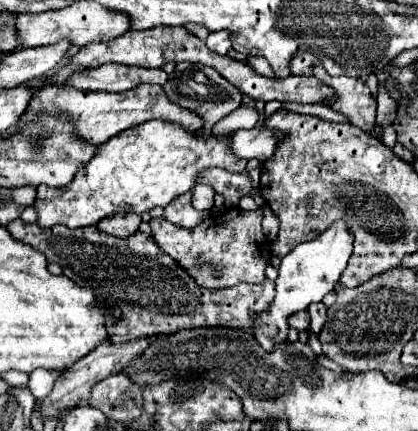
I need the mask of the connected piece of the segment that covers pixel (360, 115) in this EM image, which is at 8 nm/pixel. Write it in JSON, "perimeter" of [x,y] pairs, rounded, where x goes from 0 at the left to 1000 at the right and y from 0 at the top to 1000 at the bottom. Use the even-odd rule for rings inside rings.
{"perimeter":[[[768,169],[773,193],[801,206],[801,230],[792,230],[792,253],[821,262],[849,292],[885,304],[900,290],[902,239],[883,216],[883,202],[849,179],[792,179]]]}

